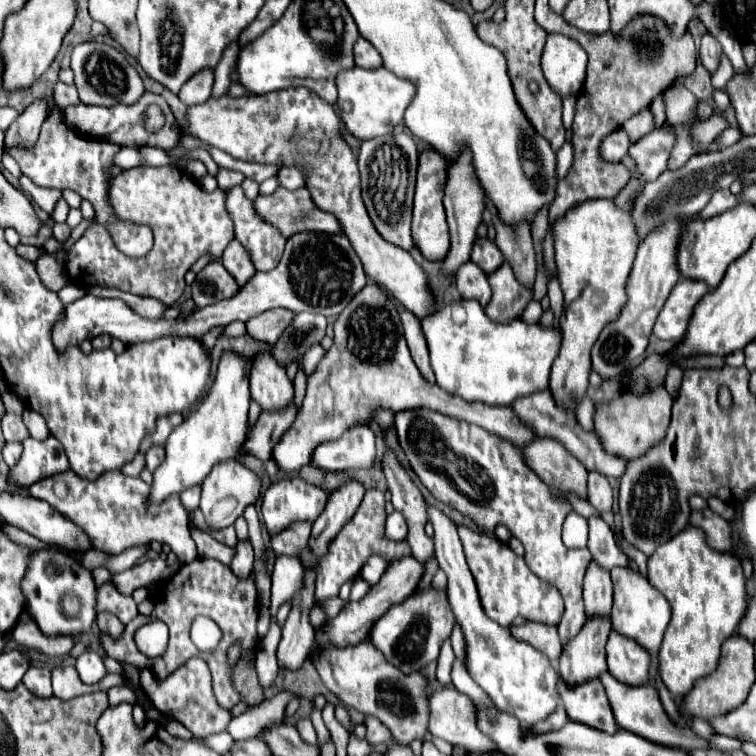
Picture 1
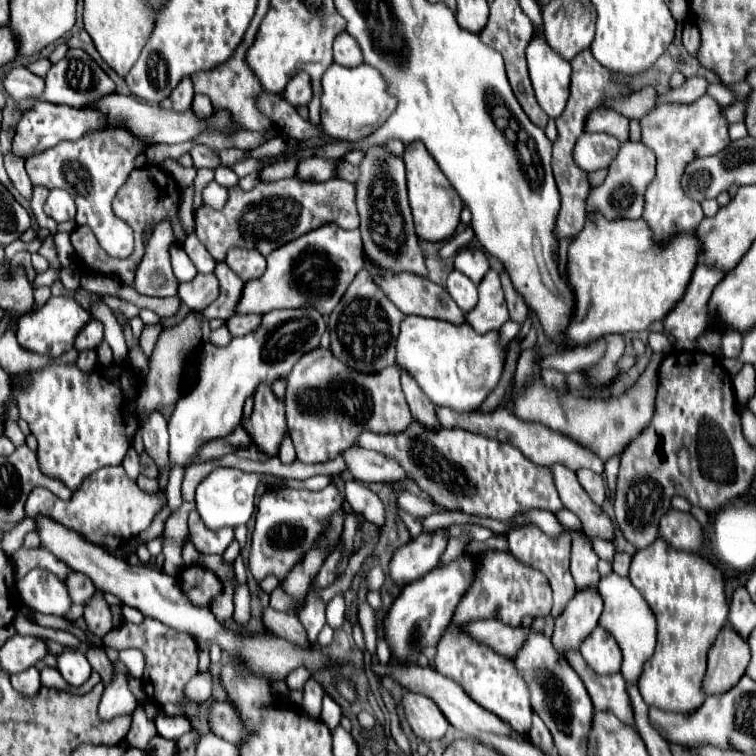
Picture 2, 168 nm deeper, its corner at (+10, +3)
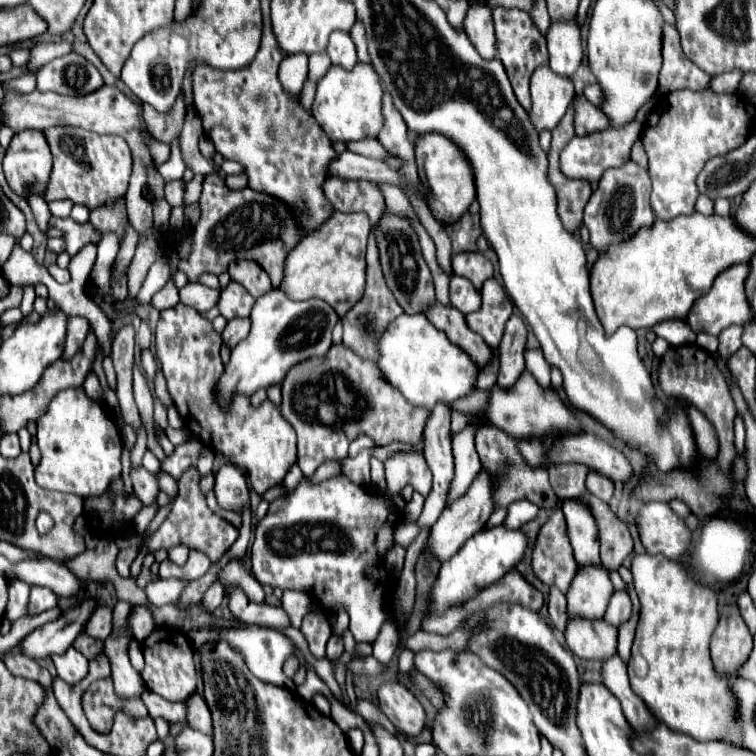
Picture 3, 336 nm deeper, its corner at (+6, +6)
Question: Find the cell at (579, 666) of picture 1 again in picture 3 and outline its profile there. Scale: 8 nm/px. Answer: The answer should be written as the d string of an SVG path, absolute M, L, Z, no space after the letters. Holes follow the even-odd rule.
M580 566L566 592L570 618L602 618L614 586L602 566Z

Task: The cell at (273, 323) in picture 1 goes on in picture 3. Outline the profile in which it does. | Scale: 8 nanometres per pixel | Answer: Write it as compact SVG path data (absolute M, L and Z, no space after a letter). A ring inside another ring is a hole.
M248 318L230 320L228 326L226 326L224 332L222 332L222 342L224 342L224 346L228 346L228 348L232 350L232 346L236 346L238 342L242 342L242 340L248 336L248 330L250 330L250 320L248 320Z

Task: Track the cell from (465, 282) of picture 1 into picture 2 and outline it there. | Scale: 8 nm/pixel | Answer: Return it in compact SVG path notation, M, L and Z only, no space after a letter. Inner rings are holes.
M456 269L448 275L448 293L464 313L472 311L478 303L478 287Z

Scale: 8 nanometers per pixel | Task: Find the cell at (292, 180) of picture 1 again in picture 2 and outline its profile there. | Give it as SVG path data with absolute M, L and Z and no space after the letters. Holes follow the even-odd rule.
M306 157L298 161L294 175L302 181L328 181L334 177L334 169L336 161L322 157Z

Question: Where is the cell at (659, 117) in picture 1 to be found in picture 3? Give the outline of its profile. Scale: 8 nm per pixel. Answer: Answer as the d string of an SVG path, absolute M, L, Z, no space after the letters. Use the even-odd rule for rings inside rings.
M638 138L638 140L636 140L636 142L633 144L633 146L631 148L630 158L632 160L634 160L637 164L639 164L641 167L647 169L648 158L645 153L642 142L639 138Z

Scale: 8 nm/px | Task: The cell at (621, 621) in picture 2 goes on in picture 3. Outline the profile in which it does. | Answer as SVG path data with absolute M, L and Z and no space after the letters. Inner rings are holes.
M614 592L608 604L608 610L604 614L604 620L612 626L620 626L624 624L632 614L632 602L628 592Z

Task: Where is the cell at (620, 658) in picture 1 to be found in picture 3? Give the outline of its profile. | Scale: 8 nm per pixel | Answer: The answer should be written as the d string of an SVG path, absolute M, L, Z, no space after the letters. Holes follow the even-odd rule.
M568 618L564 638L572 654L590 660L606 660L618 646L618 630L604 620Z

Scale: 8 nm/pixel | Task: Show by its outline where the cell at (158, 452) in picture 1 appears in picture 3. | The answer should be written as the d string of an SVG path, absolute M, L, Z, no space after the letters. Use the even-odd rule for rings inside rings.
M158 472L158 482L160 482L162 492L166 492L170 498L176 498L176 496L178 496L178 486L176 486L176 480L172 480L168 474Z

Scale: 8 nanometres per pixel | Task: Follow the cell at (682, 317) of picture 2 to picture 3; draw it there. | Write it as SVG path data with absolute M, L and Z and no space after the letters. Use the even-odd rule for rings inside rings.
M734 264L728 270L724 270L716 278L712 290L708 294L704 294L702 298L698 298L696 304L692 306L692 310L690 310L688 318L686 318L688 326L694 332L708 332L708 334L716 336L716 334L720 334L720 330L724 330L724 328L728 328L732 324L742 326L746 322L754 320L754 312L752 312L752 308L750 308L750 304L746 300L746 292L744 292L744 282L746 282L748 274L750 274L748 264Z

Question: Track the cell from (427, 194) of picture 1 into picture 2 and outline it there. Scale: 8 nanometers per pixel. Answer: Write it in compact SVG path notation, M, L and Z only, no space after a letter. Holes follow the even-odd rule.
M414 141L408 143L404 149L404 165L406 165L406 179L408 179L408 199L410 209L414 215L414 229L418 239L422 241L444 241L450 239L456 231L456 225L460 223L460 211L462 211L462 199L450 185L450 181L444 177L440 167L436 165L434 157L428 153L424 143Z

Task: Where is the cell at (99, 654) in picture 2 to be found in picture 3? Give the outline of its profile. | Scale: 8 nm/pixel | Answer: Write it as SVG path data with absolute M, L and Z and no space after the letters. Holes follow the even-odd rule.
M82 632L82 634L74 640L74 648L80 650L80 654L84 654L88 660L92 660L92 658L96 658L96 656L102 652L104 642L88 636L86 632Z

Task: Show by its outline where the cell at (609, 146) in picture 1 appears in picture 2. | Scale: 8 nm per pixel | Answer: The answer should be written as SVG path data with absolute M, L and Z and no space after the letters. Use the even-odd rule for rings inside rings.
M584 133L574 147L574 161L580 169L592 173L596 169L608 167L612 157L616 157L620 141L608 133Z

